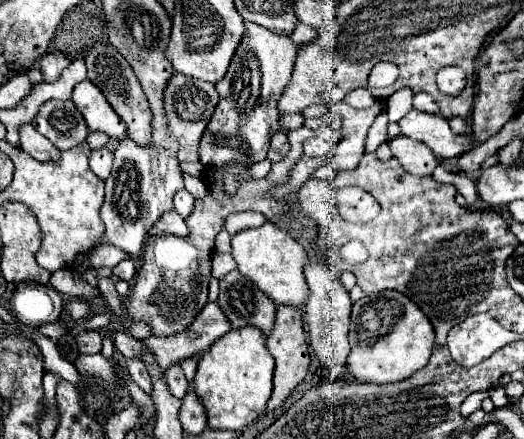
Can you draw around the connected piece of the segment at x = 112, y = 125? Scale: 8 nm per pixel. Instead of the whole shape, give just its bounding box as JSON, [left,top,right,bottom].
[71,79,127,139]

